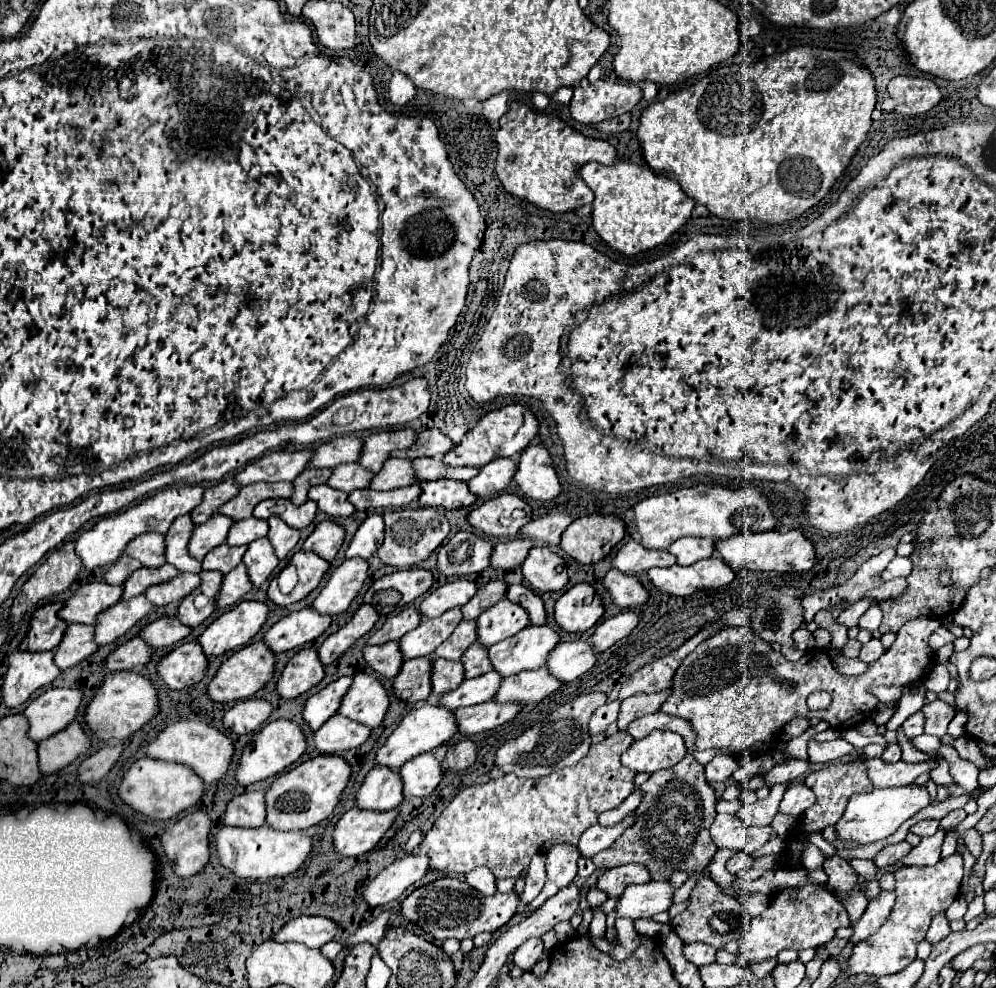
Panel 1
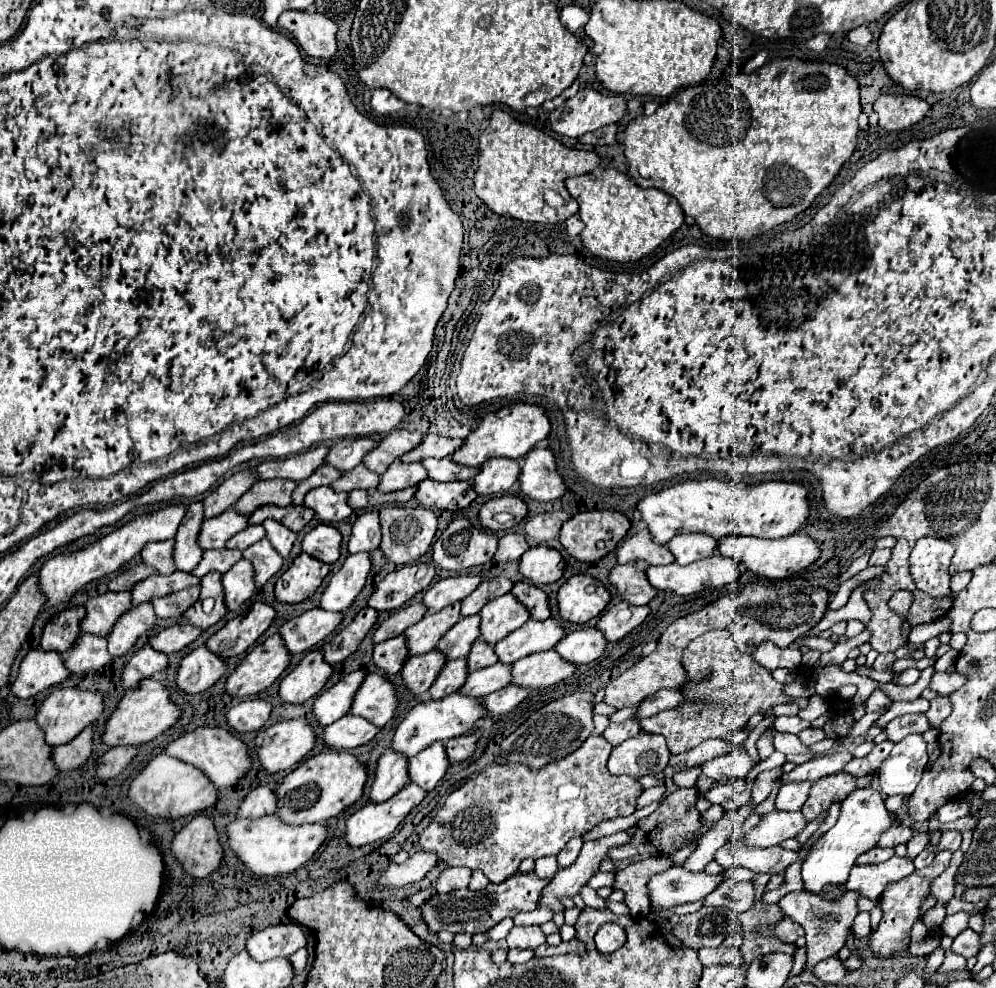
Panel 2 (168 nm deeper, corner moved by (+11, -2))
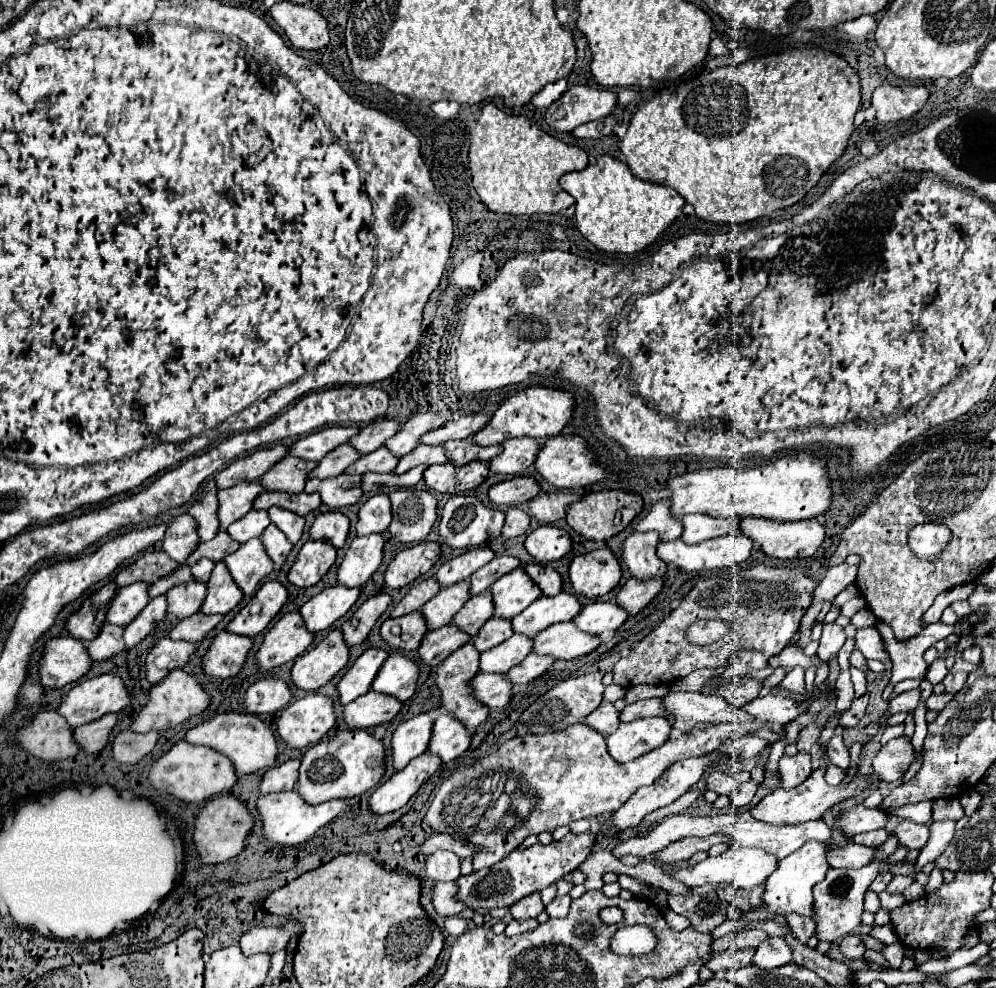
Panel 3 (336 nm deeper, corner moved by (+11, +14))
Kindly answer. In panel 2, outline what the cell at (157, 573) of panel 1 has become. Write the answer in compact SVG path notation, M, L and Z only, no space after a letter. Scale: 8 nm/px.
M172 572L170 576L148 576L146 580L140 580L132 588L132 604L140 604L144 600L152 600L156 596L166 596L178 590L184 590L188 586L200 584L200 578L186 572Z

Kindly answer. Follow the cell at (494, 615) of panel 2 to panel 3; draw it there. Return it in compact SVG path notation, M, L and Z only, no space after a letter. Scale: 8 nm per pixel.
M524 566L504 574L496 584L492 584L494 594L494 616L500 618L514 618L522 610L526 610L534 600L542 596L542 590L526 576Z

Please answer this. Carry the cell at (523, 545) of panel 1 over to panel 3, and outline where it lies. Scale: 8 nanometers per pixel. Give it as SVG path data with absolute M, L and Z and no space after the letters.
M510 508L506 512L506 522L502 528L502 536L504 538L516 538L526 534L530 528L530 514L520 510L520 508Z

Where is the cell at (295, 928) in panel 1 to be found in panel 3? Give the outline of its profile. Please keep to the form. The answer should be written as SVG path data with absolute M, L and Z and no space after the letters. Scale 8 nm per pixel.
M290 920L286 922L284 928L264 928L264 926L256 926L250 928L242 938L240 938L240 948L244 952L244 956L254 956L260 952L266 954L274 954L278 950L282 950L290 938L296 938L300 934L300 924Z

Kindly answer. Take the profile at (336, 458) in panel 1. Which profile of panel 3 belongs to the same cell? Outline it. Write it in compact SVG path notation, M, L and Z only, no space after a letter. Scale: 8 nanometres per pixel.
M378 420L378 422L372 422L366 428L362 428L360 434L356 434L350 440L350 444L356 450L360 450L362 454L368 454L368 452L382 448L384 442L388 438L392 438L398 430L400 430L400 424L396 420Z

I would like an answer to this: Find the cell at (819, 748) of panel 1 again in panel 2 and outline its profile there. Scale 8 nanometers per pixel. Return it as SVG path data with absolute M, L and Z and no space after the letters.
M778 732L774 736L774 748L782 754L812 754L814 756L814 752L796 734Z

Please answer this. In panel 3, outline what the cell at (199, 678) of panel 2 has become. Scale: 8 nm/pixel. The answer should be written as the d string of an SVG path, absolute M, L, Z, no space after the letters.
M220 632L210 652L204 656L204 672L212 678L230 678L236 676L246 662L248 652L252 650L254 640L248 636L238 636L232 632Z

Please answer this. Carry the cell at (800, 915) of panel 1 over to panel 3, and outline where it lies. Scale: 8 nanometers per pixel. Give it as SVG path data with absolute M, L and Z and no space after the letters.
M796 914L788 916L786 922L790 924L792 936L794 936L796 940L800 940L802 944L808 944L808 940L810 940L812 934L814 934L814 924L812 924L808 918L804 918L804 916L796 916Z

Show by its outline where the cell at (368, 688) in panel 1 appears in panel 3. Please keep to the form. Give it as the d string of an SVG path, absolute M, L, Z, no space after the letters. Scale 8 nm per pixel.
M390 654L390 658L382 664L376 680L372 682L372 690L392 694L394 698L406 702L416 692L418 676L420 668L414 660L402 654Z

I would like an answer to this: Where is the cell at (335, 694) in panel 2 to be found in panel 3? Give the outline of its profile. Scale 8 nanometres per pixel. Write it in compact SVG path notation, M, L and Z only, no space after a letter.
M366 650L354 664L352 668L344 674L344 678L338 682L338 692L340 692L340 702L350 704L358 696L366 694L380 670L380 666L386 662L388 652L386 650Z

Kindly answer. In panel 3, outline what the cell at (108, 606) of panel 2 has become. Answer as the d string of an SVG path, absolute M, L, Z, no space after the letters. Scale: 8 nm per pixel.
M140 582L140 584L130 584L128 588L120 588L112 600L112 608L108 610L108 622L128 626L150 602L148 596L150 584Z

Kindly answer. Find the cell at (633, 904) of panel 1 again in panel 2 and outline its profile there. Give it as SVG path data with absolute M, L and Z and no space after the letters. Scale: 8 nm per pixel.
M668 868L648 882L648 898L654 908L672 908L678 904L696 902L708 896L726 876L708 876L704 872L692 874L684 868Z

